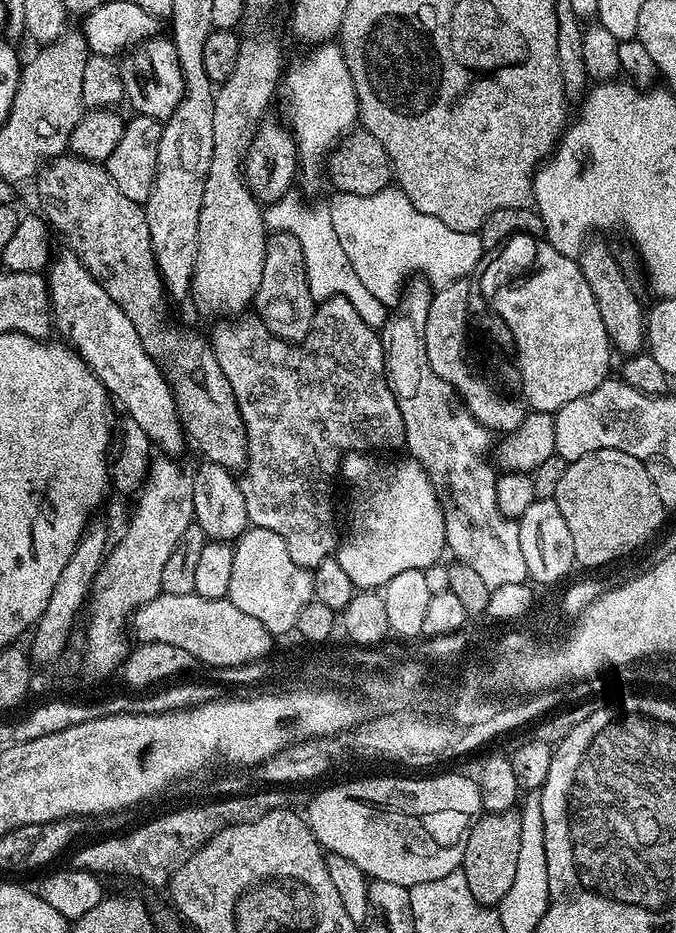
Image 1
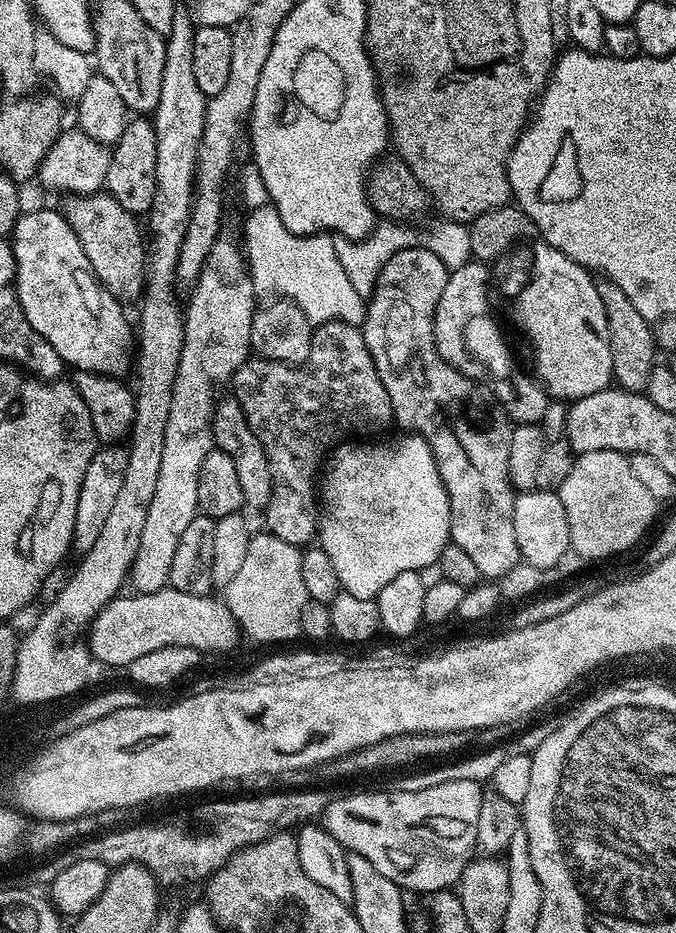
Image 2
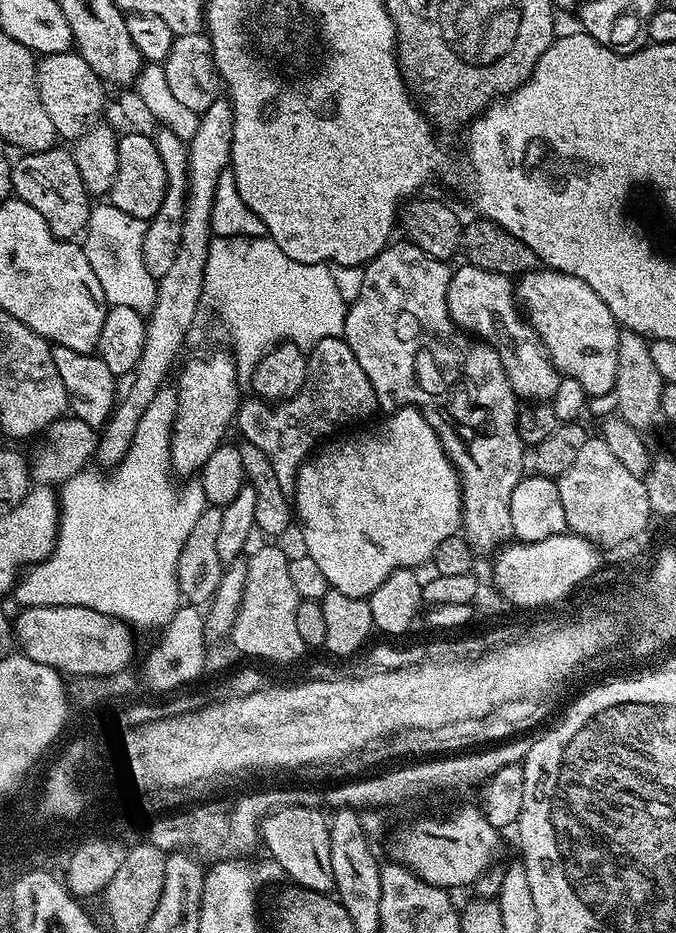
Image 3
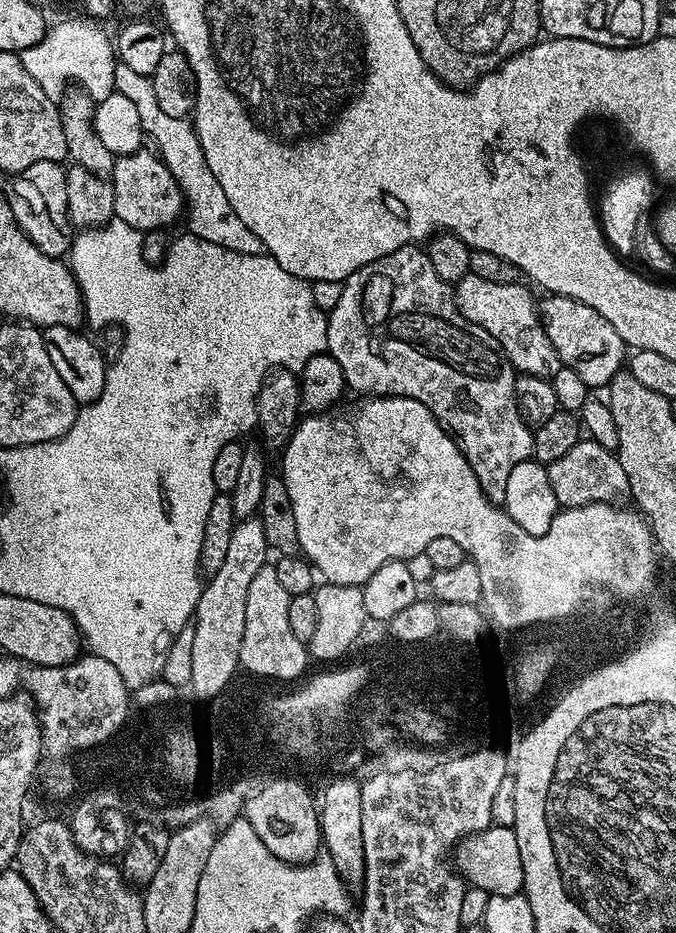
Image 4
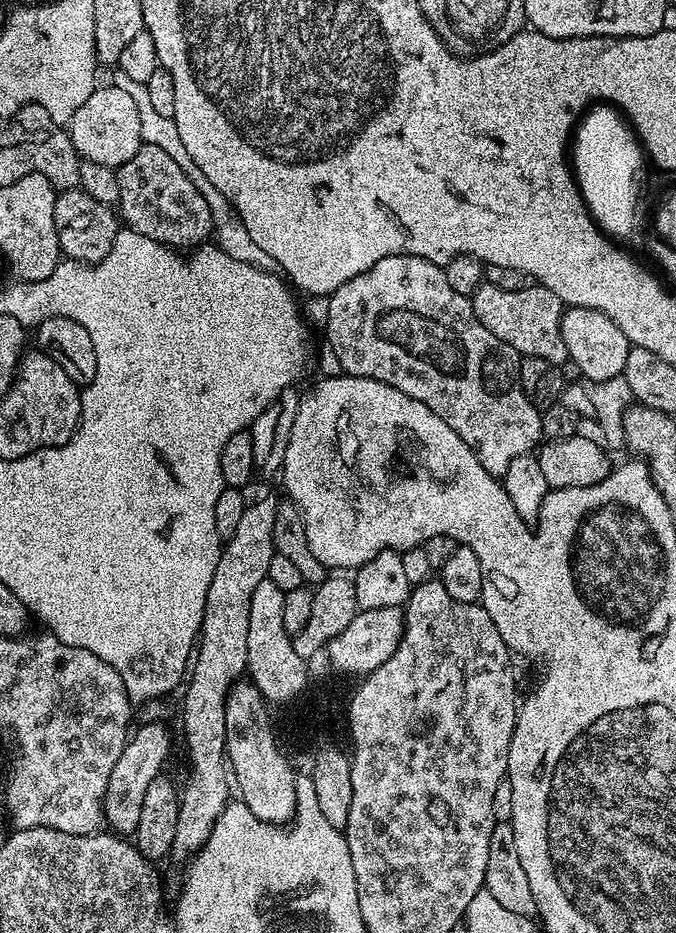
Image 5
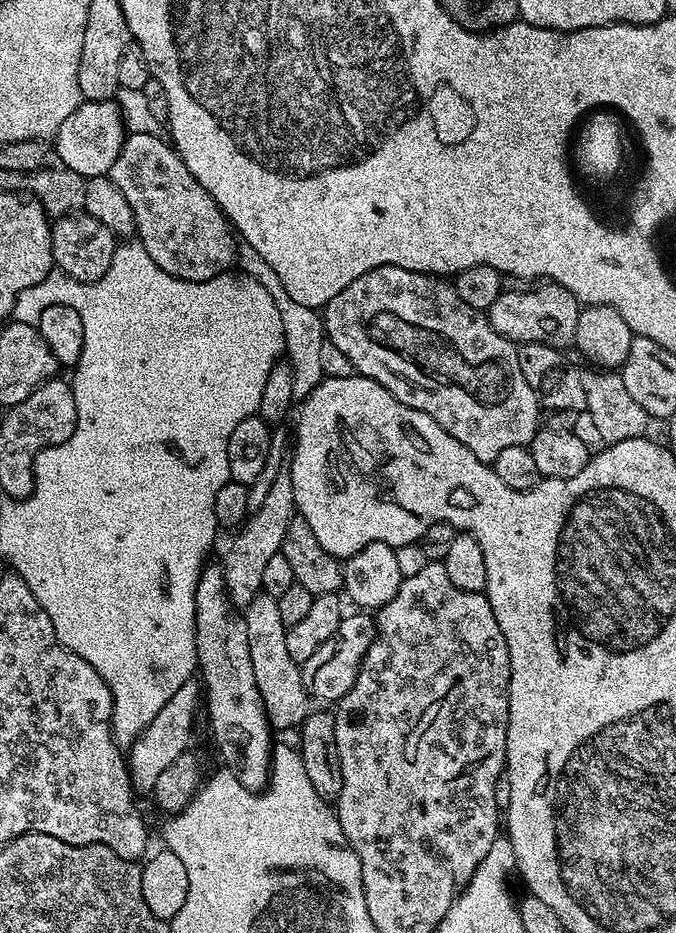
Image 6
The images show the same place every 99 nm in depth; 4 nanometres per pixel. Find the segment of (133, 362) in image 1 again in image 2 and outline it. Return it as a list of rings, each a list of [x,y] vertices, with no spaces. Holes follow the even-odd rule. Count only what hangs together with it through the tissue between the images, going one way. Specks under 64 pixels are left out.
[[[52,208],[25,211],[12,227],[10,243],[16,259],[14,291],[22,306],[22,314],[26,314],[26,322],[30,322],[32,329],[42,334],[42,338],[46,338],[54,350],[58,350],[58,358],[62,358],[69,369],[123,377],[123,372],[130,368],[128,343],[134,340],[133,329],[132,332],[128,329],[128,320],[124,317],[125,305],[111,296],[92,272],[90,258],[86,258],[86,250],[82,250],[82,242],[78,242],[63,211],[56,209],[55,212]]]

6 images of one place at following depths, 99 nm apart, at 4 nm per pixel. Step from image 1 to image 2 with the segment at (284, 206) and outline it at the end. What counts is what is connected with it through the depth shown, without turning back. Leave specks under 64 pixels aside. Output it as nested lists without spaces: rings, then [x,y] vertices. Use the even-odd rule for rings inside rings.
[[[264,204],[261,208],[253,208],[247,213],[248,221],[244,224],[244,244],[242,252],[246,257],[248,273],[252,279],[252,291],[260,298],[283,298],[292,300],[302,310],[309,324],[319,326],[328,320],[341,320],[347,324],[363,325],[366,311],[365,297],[354,290],[346,276],[342,263],[335,253],[333,237],[328,234],[314,236],[296,236],[282,222],[278,210],[271,204]]]

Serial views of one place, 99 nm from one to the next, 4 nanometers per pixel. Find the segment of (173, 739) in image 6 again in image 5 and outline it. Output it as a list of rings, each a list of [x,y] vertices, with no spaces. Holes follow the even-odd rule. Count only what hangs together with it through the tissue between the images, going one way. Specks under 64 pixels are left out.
[[[144,724],[133,731],[127,746],[122,750],[122,758],[114,765],[110,782],[104,795],[104,824],[113,833],[132,834],[138,826],[138,817],[142,814],[142,798],[156,776],[165,771],[164,763],[168,760],[168,751],[172,748],[172,736],[160,724]],[[128,832],[128,833],[124,833]]]

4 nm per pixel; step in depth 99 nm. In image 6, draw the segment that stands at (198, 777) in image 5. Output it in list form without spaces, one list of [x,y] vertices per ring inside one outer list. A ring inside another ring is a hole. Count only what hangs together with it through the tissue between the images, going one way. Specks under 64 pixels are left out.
[[[281,470],[278,478],[270,485],[270,491],[262,506],[258,506],[256,512],[251,513],[243,526],[235,533],[232,540],[232,549],[222,559],[224,577],[226,578],[226,590],[228,597],[232,599],[237,609],[247,608],[249,602],[255,596],[261,595],[262,573],[270,558],[280,552],[282,538],[286,538],[286,529],[290,522],[297,519],[298,509],[294,502],[294,482],[287,470]]]

